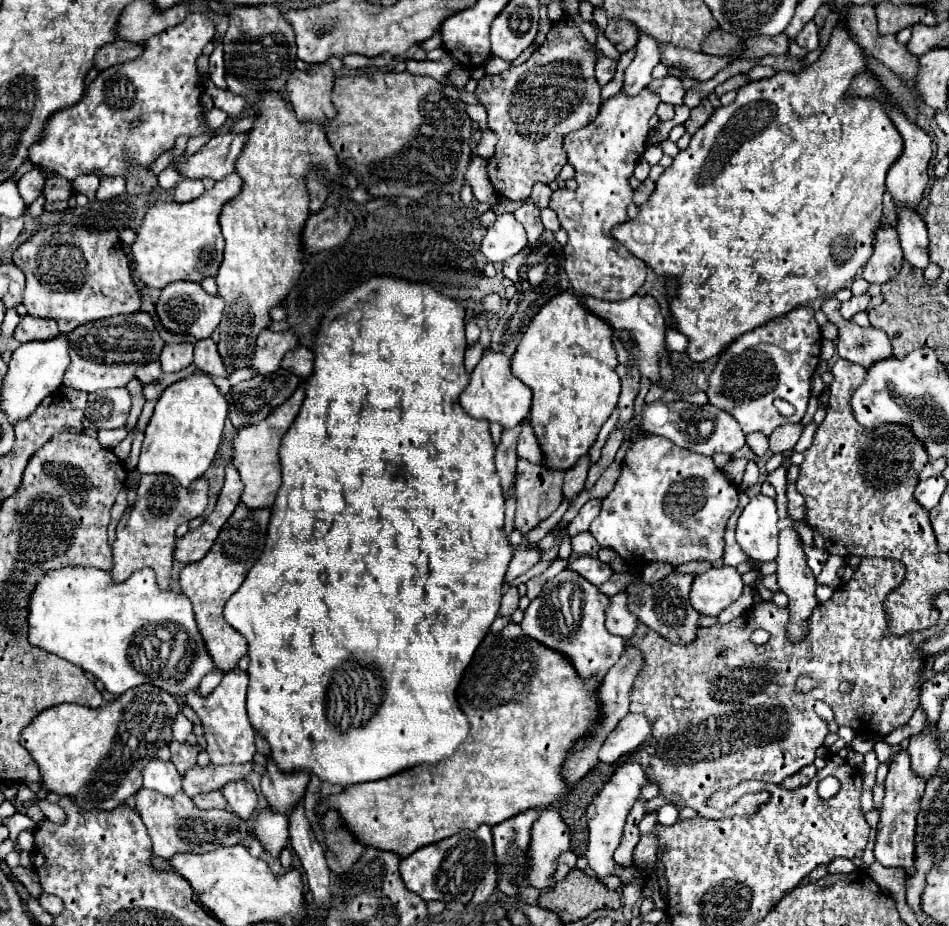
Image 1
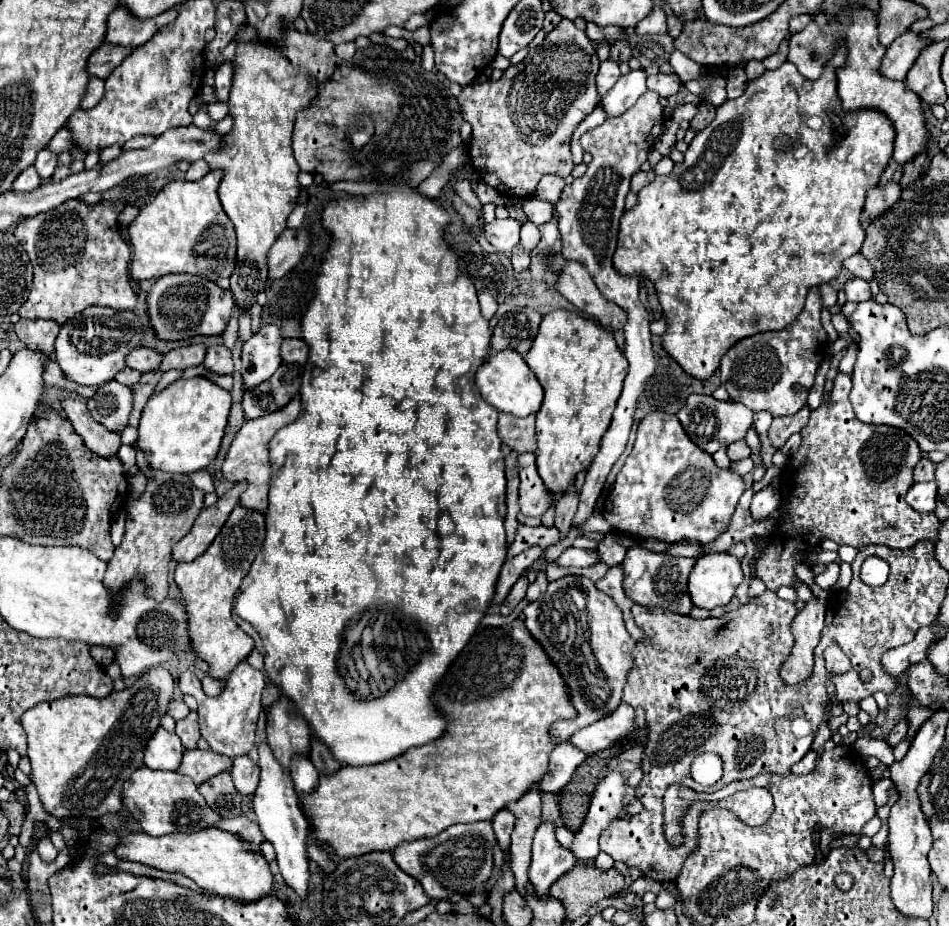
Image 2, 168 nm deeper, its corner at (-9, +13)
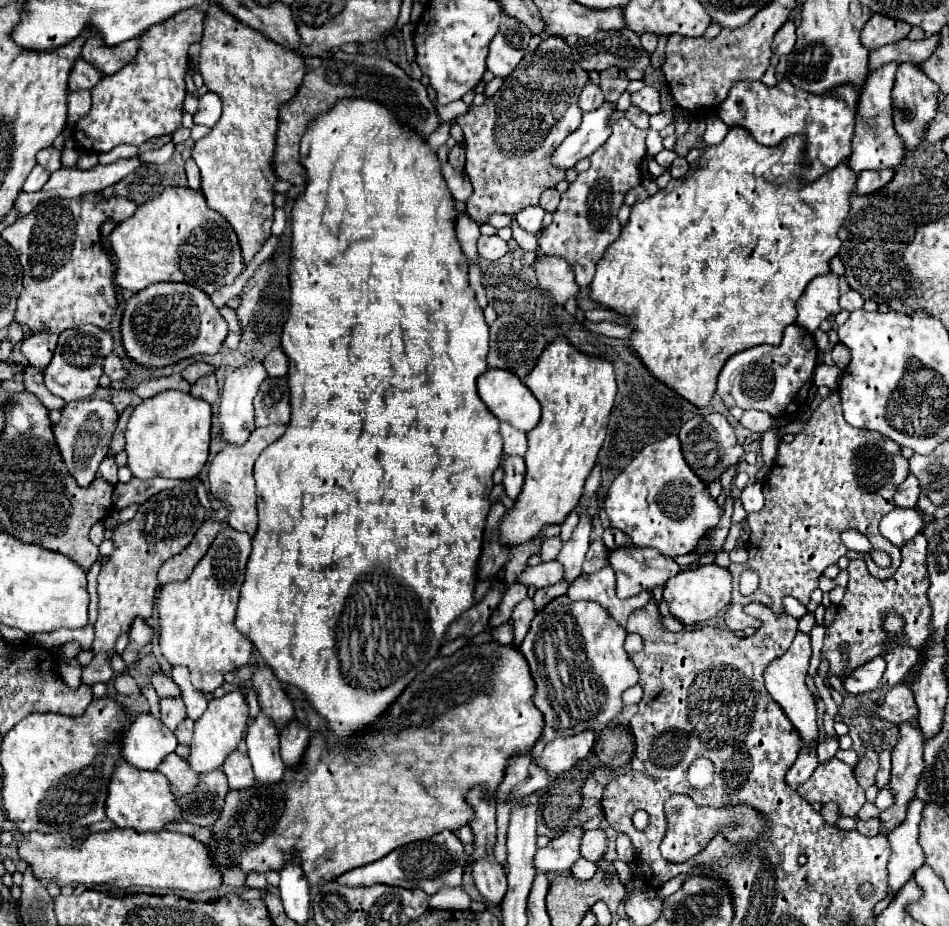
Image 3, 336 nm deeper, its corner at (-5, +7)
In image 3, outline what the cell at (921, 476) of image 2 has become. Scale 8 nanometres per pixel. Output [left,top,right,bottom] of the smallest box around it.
[895,473,921,507]

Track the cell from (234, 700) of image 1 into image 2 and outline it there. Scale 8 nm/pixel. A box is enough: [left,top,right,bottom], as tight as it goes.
[179,661,265,757]

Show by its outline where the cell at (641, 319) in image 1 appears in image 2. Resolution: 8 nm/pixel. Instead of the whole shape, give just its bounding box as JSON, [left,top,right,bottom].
[557,261,625,327]

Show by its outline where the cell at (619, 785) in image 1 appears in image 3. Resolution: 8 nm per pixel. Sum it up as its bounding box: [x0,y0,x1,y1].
[535,827,583,871]

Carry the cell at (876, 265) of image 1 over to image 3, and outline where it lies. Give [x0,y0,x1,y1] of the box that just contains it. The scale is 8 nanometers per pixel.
[855,169,893,197]

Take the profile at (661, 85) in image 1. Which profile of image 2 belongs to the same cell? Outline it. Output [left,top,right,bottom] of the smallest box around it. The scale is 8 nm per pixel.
[647,73,681,97]

